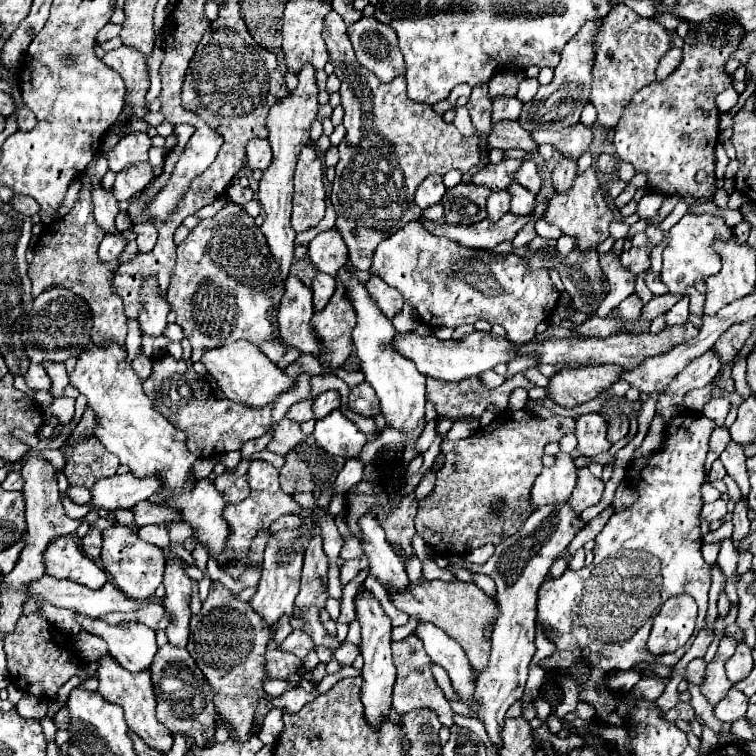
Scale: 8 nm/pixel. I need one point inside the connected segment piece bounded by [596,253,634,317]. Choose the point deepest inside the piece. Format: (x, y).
(621, 281)

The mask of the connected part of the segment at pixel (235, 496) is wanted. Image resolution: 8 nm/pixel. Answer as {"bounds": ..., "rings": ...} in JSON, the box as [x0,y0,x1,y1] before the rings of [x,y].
{"bounds":[216,459,250,505],"rings":[[[242,459],[236,467],[236,473],[222,473],[220,477],[216,477],[216,489],[224,495],[224,501],[228,505],[236,505],[242,499],[246,499],[246,495],[250,495],[250,487],[246,483],[246,471],[250,467],[248,459]]]}

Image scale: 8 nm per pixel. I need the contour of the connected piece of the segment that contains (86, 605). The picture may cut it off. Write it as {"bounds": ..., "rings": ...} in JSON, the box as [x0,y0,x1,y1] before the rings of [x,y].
{"bounds":[30,575,140,617],"rings":[[[44,575],[38,583],[34,583],[34,587],[30,587],[30,597],[46,599],[56,607],[76,609],[88,617],[102,617],[110,611],[126,613],[140,607],[136,599],[130,599],[112,583],[106,583],[102,591],[90,591],[88,587],[70,583],[68,579],[50,579],[50,575]]]}

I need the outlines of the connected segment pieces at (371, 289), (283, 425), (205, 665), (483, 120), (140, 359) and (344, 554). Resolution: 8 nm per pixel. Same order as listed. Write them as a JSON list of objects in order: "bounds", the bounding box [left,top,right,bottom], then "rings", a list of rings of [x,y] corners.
[{"bounds":[368,275,404,319],"rings":[[[372,275],[370,277],[370,281],[368,281],[368,293],[374,297],[374,301],[378,303],[378,307],[382,309],[382,313],[388,317],[388,319],[392,319],[396,313],[400,313],[400,309],[402,309],[402,305],[404,305],[404,299],[402,299],[402,295],[394,289],[394,287],[390,287],[390,285],[386,285],[382,279],[378,279],[376,275]]]},{"bounds":[268,417,308,457],"rings":[[[284,417],[284,419],[280,421],[280,425],[276,427],[274,441],[268,445],[268,451],[286,457],[286,453],[290,453],[296,445],[304,443],[306,439],[308,439],[308,435],[302,433],[300,425],[296,425],[296,423],[288,423],[288,419]]]},{"bounds":[186,581,270,743],"rings":[[[218,581],[212,583],[200,613],[190,619],[190,639],[186,649],[212,687],[216,711],[234,723],[232,737],[242,743],[250,739],[248,731],[254,721],[254,711],[264,693],[264,681],[270,679],[264,659],[270,633],[270,625],[266,627],[266,621],[250,607],[250,603],[240,601]]]},{"bounds":[466,85,492,149],"rings":[[[488,85],[486,87],[480,87],[480,89],[472,89],[472,95],[470,95],[470,101],[466,103],[468,111],[470,111],[470,117],[472,117],[472,123],[476,127],[476,131],[481,137],[480,148],[487,149],[488,133],[492,129],[492,101],[488,97]]]},{"bounds":[132,351,152,381],"rings":[[[142,351],[136,355],[136,359],[132,361],[132,367],[134,367],[134,371],[138,373],[138,377],[144,381],[148,375],[150,375],[150,371],[152,371],[152,359],[150,357],[146,357]]]},{"bounds":[334,511,364,560],"rings":[[[342,511],[334,519],[335,524],[344,539],[344,546],[339,556],[342,557],[344,560],[362,557],[362,555],[364,555],[364,550],[362,549],[362,545],[359,544],[359,539],[351,534],[347,527],[346,512]]]}]

